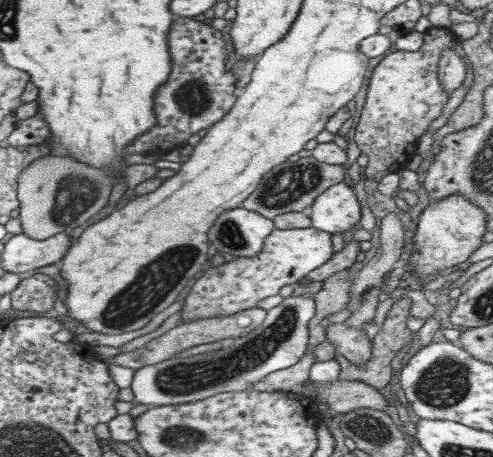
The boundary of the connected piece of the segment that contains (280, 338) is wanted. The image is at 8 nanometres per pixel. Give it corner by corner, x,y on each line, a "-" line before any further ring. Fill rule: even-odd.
290,296
281,304
267,310
260,326
248,335
231,341
217,351
193,356
172,357
138,368
134,372
130,390
135,404
149,404
154,407
186,404
204,400
222,392
250,392
256,382
277,370
284,370
296,364
308,350
308,322
314,318
315,299
313,296

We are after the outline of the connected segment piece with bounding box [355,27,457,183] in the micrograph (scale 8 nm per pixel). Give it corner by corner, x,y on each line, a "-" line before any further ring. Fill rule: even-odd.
430,28
423,35
419,50
398,50
388,54
374,68
366,104
356,126
355,142
368,156
366,178
380,182
386,174
406,169
417,160
418,142
436,118
442,116
449,92
439,80
439,59
444,49
456,46
450,29

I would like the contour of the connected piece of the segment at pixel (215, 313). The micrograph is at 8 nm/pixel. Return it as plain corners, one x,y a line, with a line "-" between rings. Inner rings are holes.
310,228
274,229
264,240
264,248
252,258
236,257
217,267
206,266
204,274
182,295
184,305
181,321
196,321
208,317
224,317
247,308
280,292
282,286
295,286
309,272
327,263
336,254
332,247
331,234

